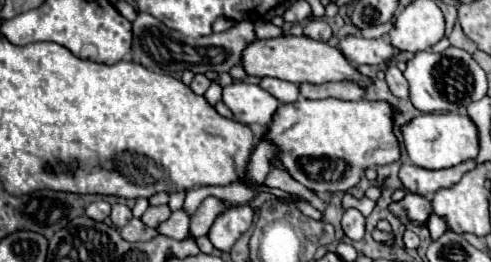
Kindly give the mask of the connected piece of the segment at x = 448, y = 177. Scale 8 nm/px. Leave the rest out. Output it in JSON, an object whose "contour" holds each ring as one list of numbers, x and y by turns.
{"contour":[[475,160,473,162,463,162,459,166,453,166,453,168,447,168,447,170,425,170,425,168,419,168,415,164,409,164,405,162,401,166,401,172,399,172,399,178,403,182,403,186,413,192,413,194,419,194,419,196,433,196,435,190,439,188,449,188,453,186,455,182,459,182,459,178,475,168]]}

